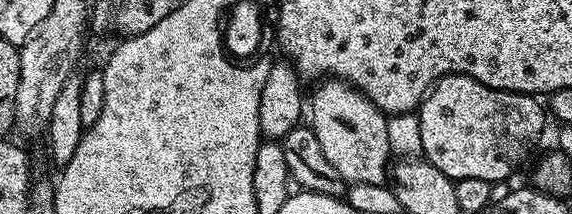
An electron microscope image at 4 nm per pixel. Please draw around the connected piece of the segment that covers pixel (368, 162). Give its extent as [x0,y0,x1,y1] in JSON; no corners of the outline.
[310,78,393,184]

